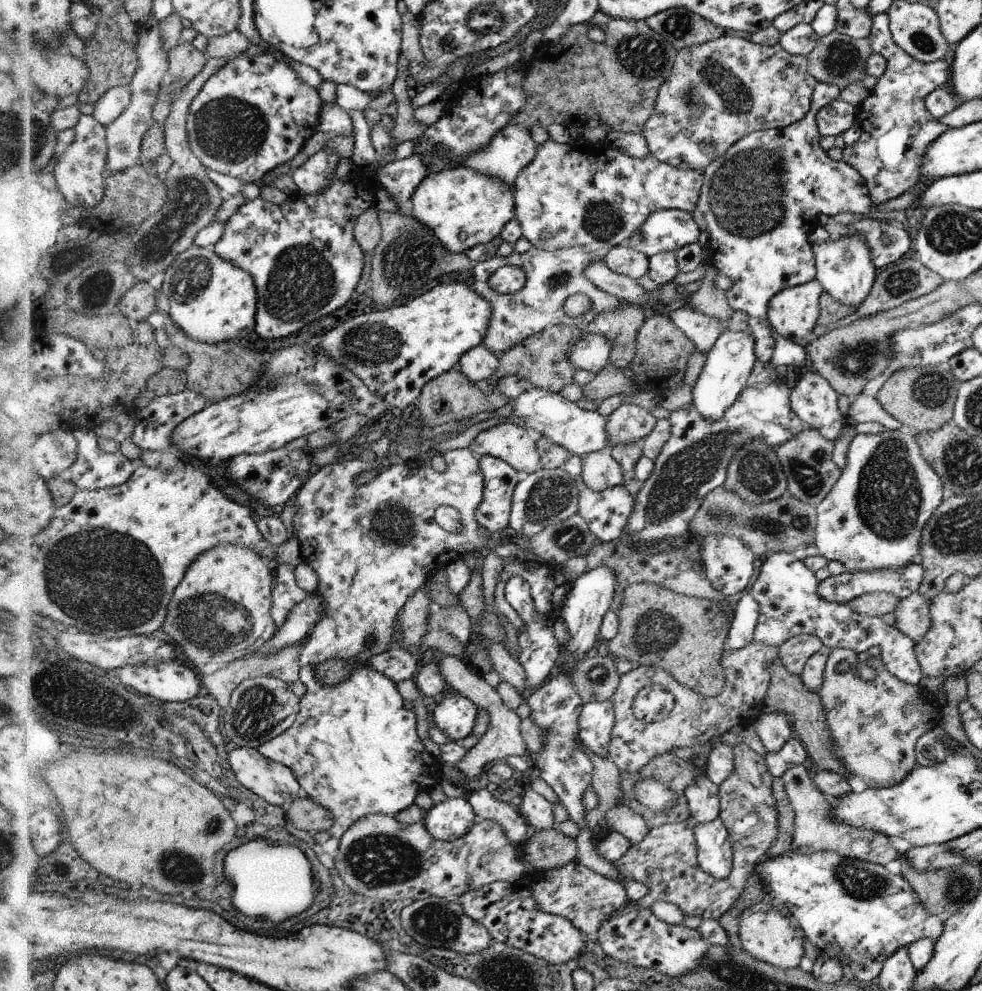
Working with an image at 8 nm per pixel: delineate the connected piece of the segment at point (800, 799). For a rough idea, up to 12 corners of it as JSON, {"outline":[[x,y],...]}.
{"outline":[[804,765],[780,778],[799,852],[839,852],[884,866],[902,856],[886,835],[836,821]]}

